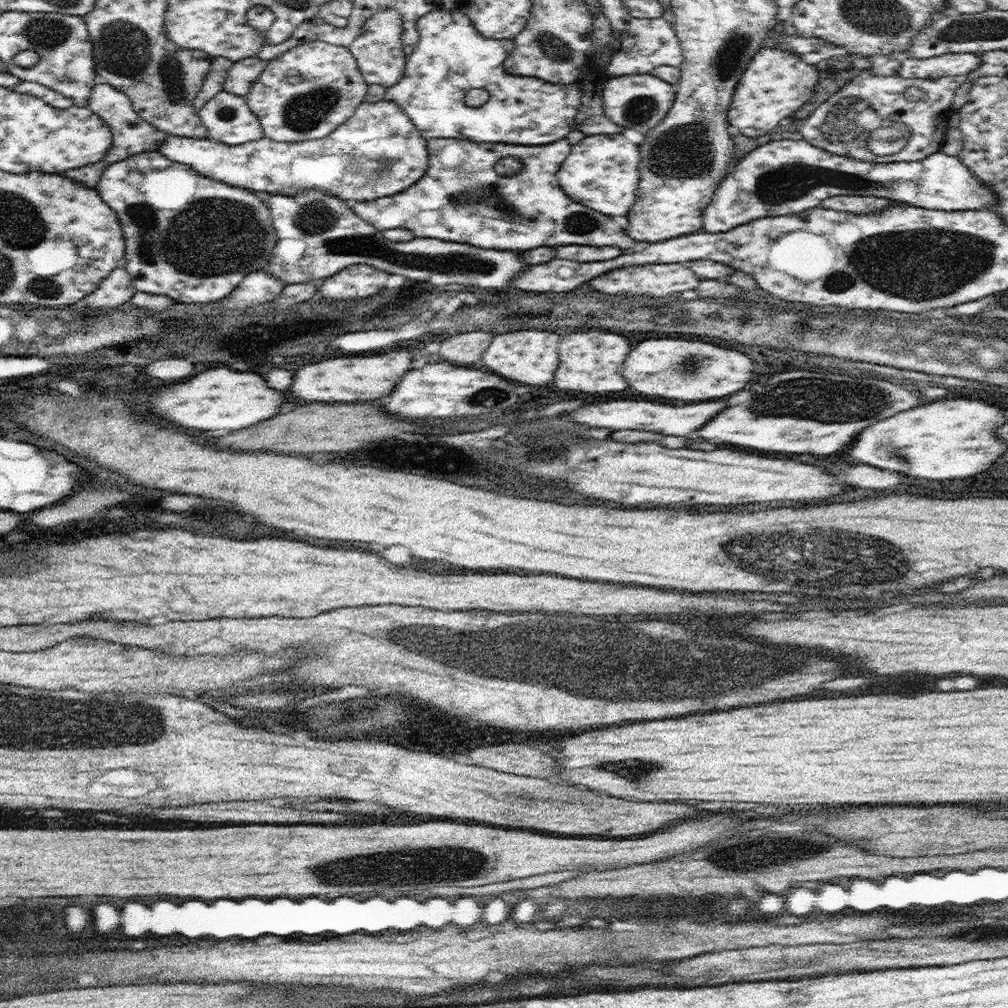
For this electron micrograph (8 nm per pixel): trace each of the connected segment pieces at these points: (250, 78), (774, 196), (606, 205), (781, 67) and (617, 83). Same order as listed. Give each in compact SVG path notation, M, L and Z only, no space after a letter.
M258 55L233 62L223 84L224 91L246 98L252 84L260 78L266 64L267 61L262 60Z
M776 140L766 142L738 159L732 172L720 181L714 198L702 213L701 231L728 232L732 228L762 218L764 216L786 216L807 211L821 205L828 197L838 195L870 196L892 201L902 201L927 209L943 211L978 210L993 208L996 205L996 192L990 190L976 174L972 174L956 156L950 156L942 151L934 152L922 160L914 162L873 163L857 160L852 157L836 155L830 151L816 147L808 141Z
M623 134L585 136L573 145L560 165L558 180L572 200L610 217L627 216L637 197L640 182L638 161L640 146L628 141Z
M759 48L736 85L727 113L728 122L748 138L758 138L772 128L778 128L782 118L792 117L813 95L818 76L816 66L806 63L790 50Z
M651 73L628 74L618 77L610 77L602 90L604 101L604 113L618 126L634 128L646 135L650 129L656 127L674 103L676 92L672 90L672 84L660 80Z

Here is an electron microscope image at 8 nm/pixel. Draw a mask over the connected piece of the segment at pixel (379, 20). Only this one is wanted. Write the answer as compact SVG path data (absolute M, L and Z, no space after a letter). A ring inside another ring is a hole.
M387 8L366 19L360 35L348 46L350 54L354 56L360 68L360 74L368 84L394 86L403 76L406 66L406 54L402 35L402 15L395 8Z

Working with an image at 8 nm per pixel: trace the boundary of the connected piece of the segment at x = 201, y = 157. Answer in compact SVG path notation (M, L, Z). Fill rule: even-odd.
M388 100L370 103L362 101L355 114L346 122L321 139L292 142L276 142L266 136L260 140L238 145L228 145L207 138L197 139L186 136L168 135L160 143L160 152L168 159L184 163L200 175L212 177L232 186L248 189L265 196L269 193L296 195L306 189L320 189L342 200L367 201L392 196L406 190L424 176L429 165L427 139L396 103Z

